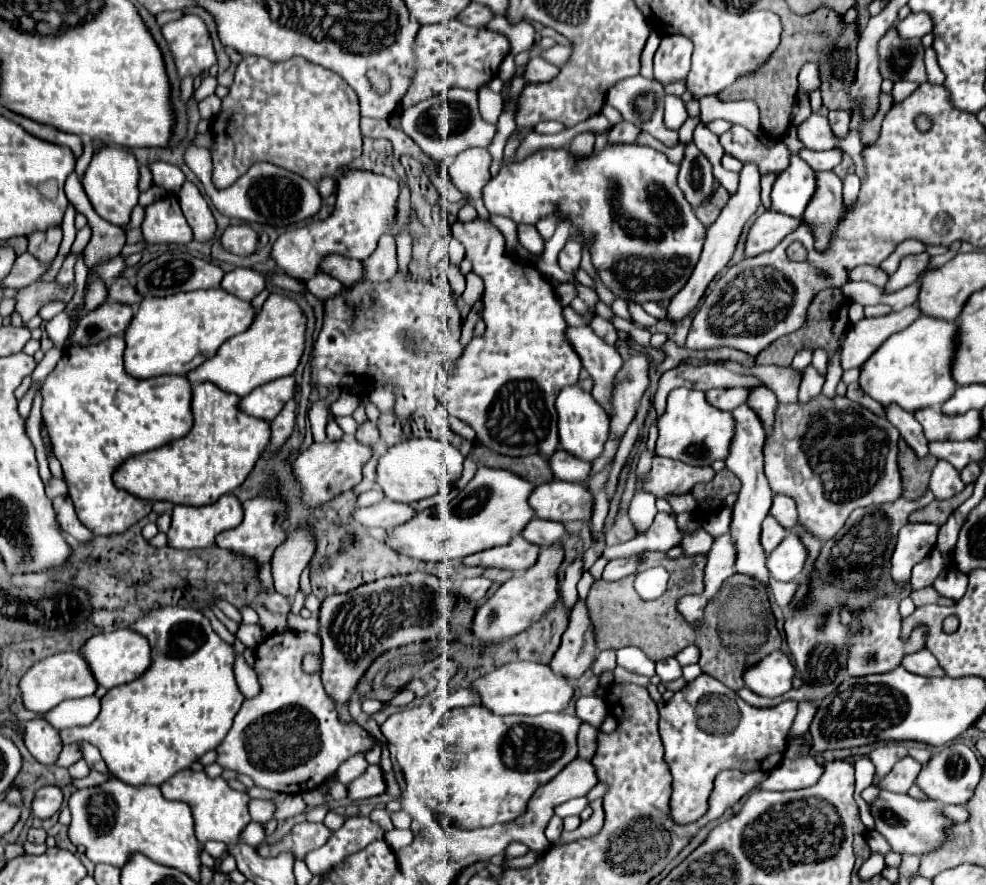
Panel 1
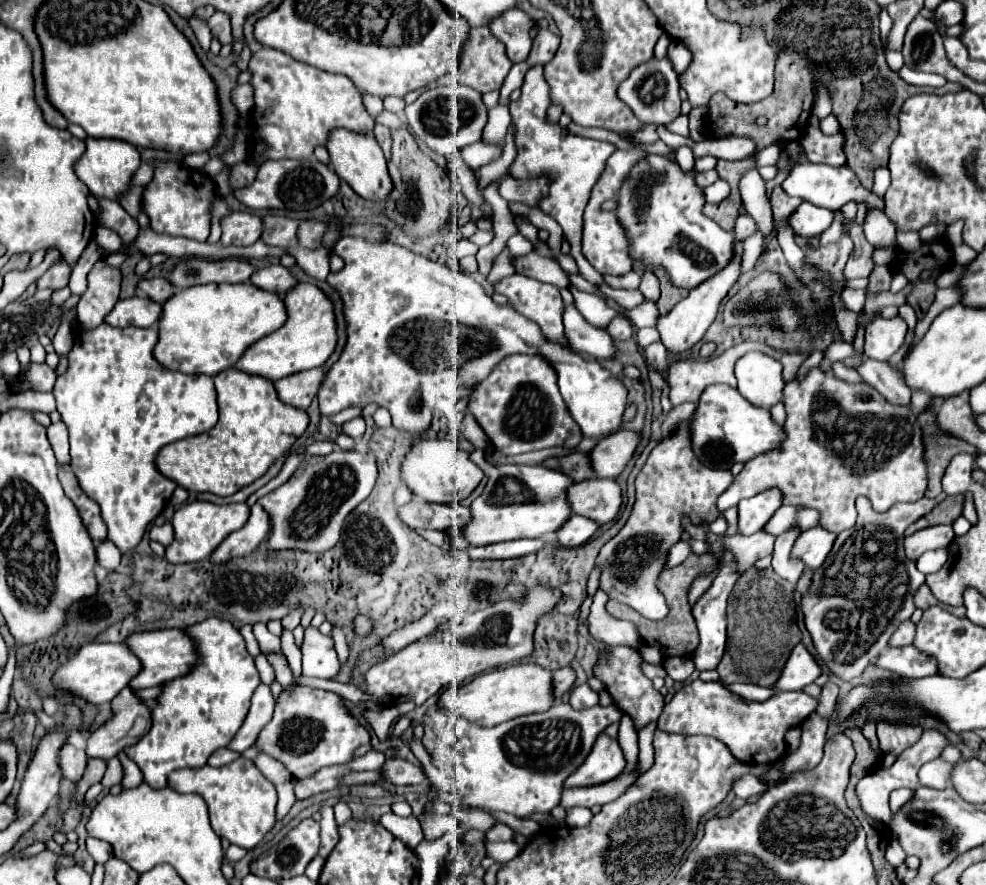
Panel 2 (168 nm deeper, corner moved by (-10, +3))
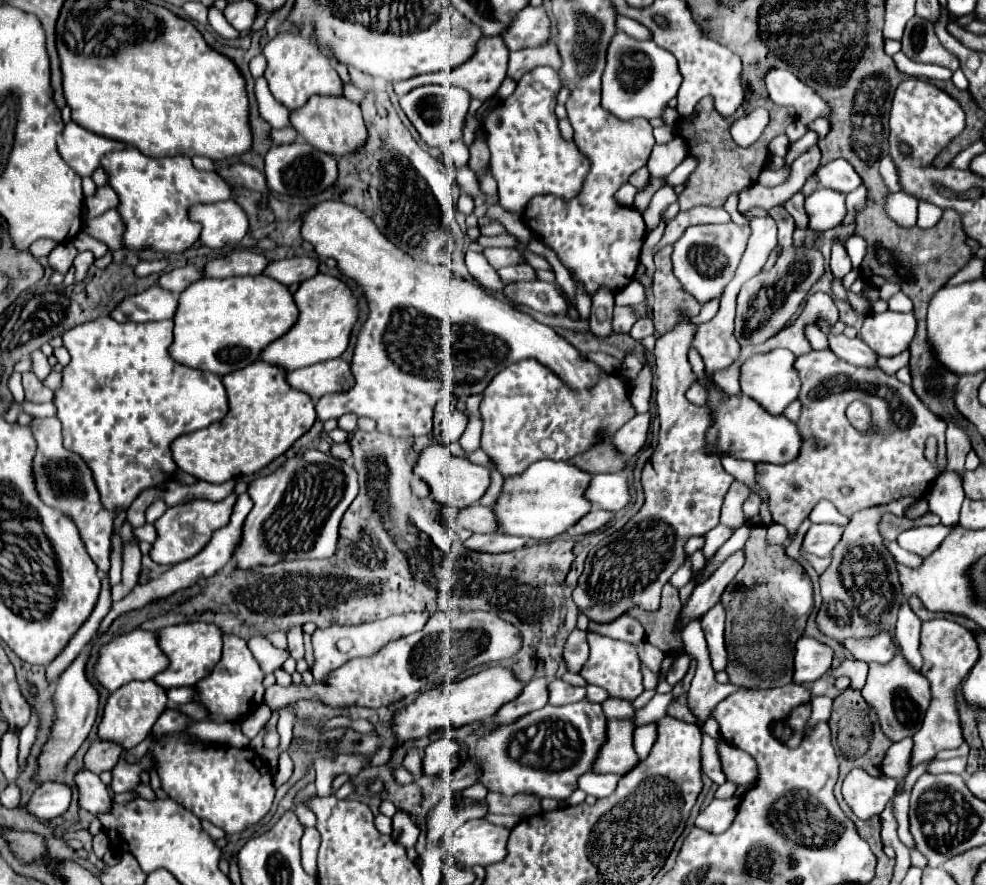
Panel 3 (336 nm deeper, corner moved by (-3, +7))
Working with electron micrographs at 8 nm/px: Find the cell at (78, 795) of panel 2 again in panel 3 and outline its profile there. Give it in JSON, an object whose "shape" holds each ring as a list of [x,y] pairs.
{"shape":[[[95,741],[89,751],[85,753],[85,767],[99,775],[107,769],[113,769],[119,761],[123,753],[123,747],[119,743],[111,743],[111,741]]]}

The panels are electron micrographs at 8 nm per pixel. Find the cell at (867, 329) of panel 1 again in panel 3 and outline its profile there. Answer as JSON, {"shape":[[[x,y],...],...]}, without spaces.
{"shape":[[[869,313],[863,327],[861,339],[877,353],[893,357],[909,349],[917,331],[917,321],[913,313]]]}

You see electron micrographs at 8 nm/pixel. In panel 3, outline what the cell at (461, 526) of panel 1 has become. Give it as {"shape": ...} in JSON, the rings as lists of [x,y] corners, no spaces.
{"shape":[[[549,459],[533,463],[521,477],[509,477],[503,485],[503,495],[495,503],[501,531],[535,541],[547,541],[565,533],[591,511],[591,503],[585,499],[591,479],[591,473],[569,463]]]}

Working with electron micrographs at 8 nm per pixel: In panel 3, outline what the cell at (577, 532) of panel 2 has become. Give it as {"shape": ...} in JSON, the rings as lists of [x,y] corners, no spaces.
{"shape":[[[595,507],[595,509],[591,509],[575,527],[573,527],[573,531],[575,533],[593,533],[593,531],[597,531],[597,529],[601,529],[603,525],[607,525],[609,521],[611,521],[611,517],[613,517],[613,513],[611,511],[603,511],[603,509],[599,509],[599,507]]]}

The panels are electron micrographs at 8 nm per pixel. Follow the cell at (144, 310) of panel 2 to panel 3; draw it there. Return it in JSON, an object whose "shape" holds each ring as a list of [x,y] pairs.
{"shape":[[[151,287],[139,295],[127,297],[113,313],[111,317],[119,323],[145,323],[145,321],[161,321],[161,319],[173,319],[173,313],[177,311],[177,297],[163,289],[163,287]]]}

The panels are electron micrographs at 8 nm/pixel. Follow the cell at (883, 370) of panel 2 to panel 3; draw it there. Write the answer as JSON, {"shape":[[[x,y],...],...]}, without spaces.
{"shape":[[[819,319],[817,325],[827,335],[829,349],[837,357],[849,361],[851,365],[875,365],[875,353],[859,337],[849,339],[843,333],[831,333],[831,325],[825,319]]]}

